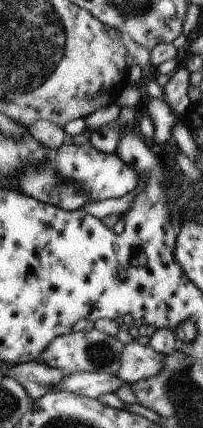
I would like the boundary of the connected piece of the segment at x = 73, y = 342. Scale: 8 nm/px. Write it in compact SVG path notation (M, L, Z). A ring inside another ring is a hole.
M92 329L90 332L76 333L73 331L54 338L44 350L41 361L49 366L61 369L67 375L82 372L117 375L122 365L121 357L124 346L116 336L109 336L97 329Z

